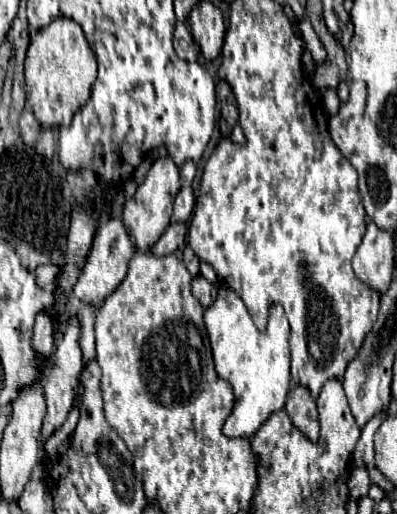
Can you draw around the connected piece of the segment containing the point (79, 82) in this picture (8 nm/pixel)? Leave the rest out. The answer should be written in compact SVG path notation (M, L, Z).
M55 18L47 28L37 32L27 48L25 88L27 102L33 106L39 124L43 128L59 128L71 124L73 114L81 108L81 104L85 104L85 100L89 100L95 76L95 52L89 48L89 42L77 22L69 18Z

